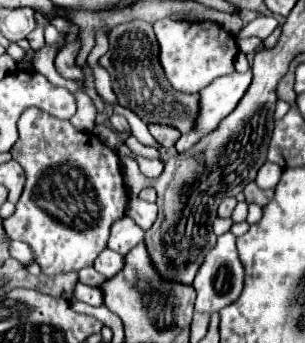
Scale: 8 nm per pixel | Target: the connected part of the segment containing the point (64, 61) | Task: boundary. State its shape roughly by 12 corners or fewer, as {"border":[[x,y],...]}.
{"border":[[80,40],[64,46],[56,56],[56,70],[70,80],[82,80],[76,64]]}

